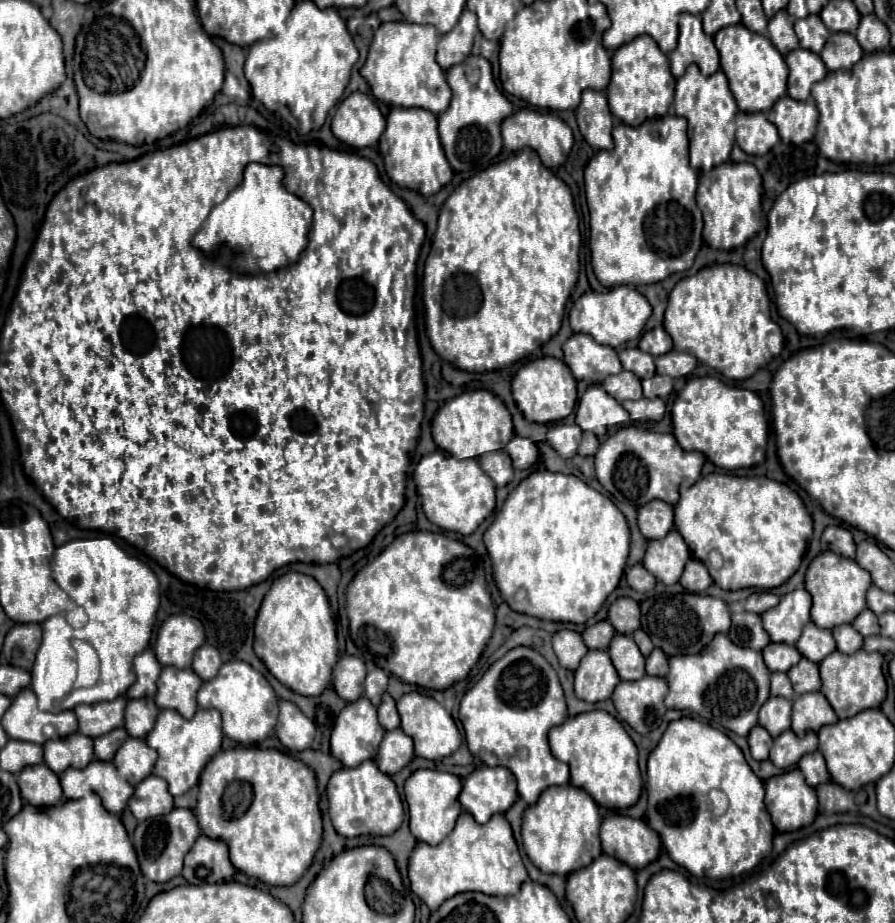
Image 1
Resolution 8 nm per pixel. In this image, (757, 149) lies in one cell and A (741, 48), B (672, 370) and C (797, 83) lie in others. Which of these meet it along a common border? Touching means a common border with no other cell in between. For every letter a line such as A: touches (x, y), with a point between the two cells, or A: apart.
A: touches (752, 110)
B: apart
C: apart

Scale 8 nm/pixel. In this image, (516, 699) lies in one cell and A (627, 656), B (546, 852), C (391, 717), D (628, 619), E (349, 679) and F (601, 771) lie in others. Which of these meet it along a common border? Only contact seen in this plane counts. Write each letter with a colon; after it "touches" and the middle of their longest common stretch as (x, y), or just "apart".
A: apart
B: touches (547, 786)
C: apart
D: apart
E: apart
F: touches (551, 750)

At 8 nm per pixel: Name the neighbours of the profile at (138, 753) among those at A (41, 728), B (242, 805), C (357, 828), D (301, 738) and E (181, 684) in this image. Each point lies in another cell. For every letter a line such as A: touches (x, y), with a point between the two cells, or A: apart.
A: apart
B: apart
C: apart
D: apart
E: apart

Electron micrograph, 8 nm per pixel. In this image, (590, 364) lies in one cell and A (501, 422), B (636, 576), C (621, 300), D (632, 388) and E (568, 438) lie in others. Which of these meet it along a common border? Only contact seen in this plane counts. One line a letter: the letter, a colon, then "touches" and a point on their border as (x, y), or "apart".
A: apart
B: apart
C: touches (595, 339)
D: touches (610, 375)
E: apart

